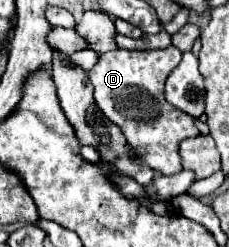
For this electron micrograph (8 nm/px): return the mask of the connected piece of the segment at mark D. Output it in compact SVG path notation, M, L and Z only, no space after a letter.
M175 46L165 50L113 50L99 56L99 62L89 70L93 98L97 108L121 128L129 146L137 156L161 174L181 172L179 142L199 134L195 118L173 108L163 96L163 84L171 70L181 62L181 52Z

